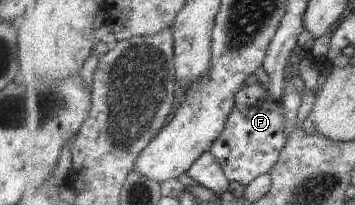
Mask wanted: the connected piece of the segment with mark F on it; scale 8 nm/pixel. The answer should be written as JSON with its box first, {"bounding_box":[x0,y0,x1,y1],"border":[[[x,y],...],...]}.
{"bounding_box":[211,80,288,188],"border":[[[253,80],[244,86],[235,96],[236,108],[225,124],[225,131],[211,148],[213,156],[221,164],[221,169],[230,182],[237,182],[246,188],[259,176],[270,174],[280,160],[281,152],[288,143],[285,132],[285,116],[283,104],[278,101],[273,93]]]}

